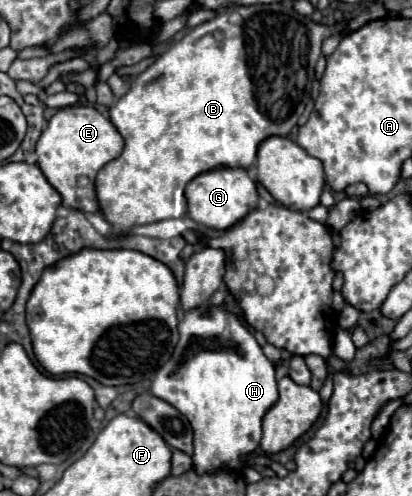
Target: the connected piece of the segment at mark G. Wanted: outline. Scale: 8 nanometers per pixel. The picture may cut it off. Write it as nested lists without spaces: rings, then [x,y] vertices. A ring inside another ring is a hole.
[[[214,168],[202,172],[186,186],[184,194],[188,200],[188,216],[194,222],[214,230],[228,230],[246,214],[250,214],[258,204],[256,182],[250,178],[246,168]]]

